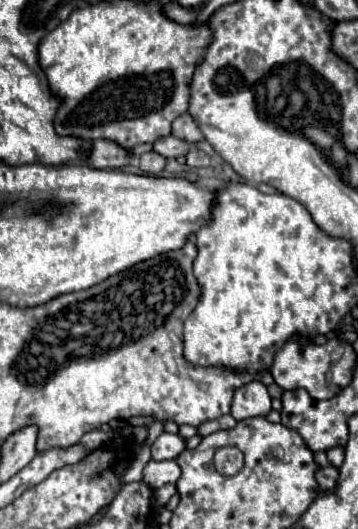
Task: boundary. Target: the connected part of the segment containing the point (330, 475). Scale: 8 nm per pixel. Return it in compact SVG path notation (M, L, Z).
M334 465L320 467L316 473L316 481L318 481L322 493L332 493L338 487L338 469Z

